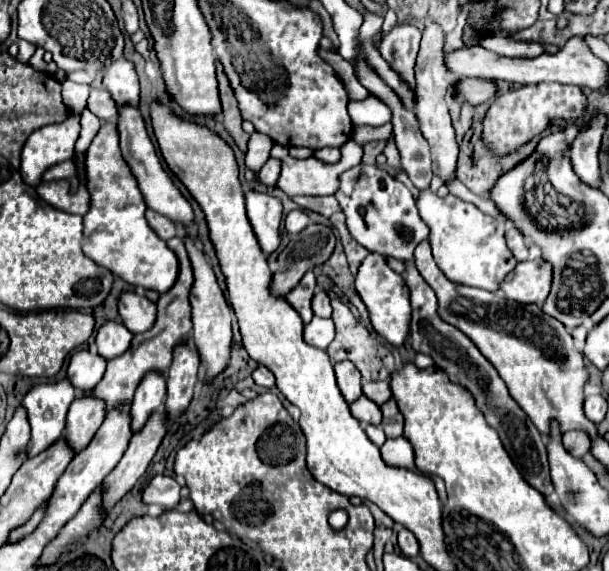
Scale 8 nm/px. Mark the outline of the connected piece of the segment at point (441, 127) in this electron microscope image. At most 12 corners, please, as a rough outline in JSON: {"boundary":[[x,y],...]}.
{"boundary":[[423,29],[415,117],[433,173],[455,173],[459,147],[445,101],[445,31]]}

